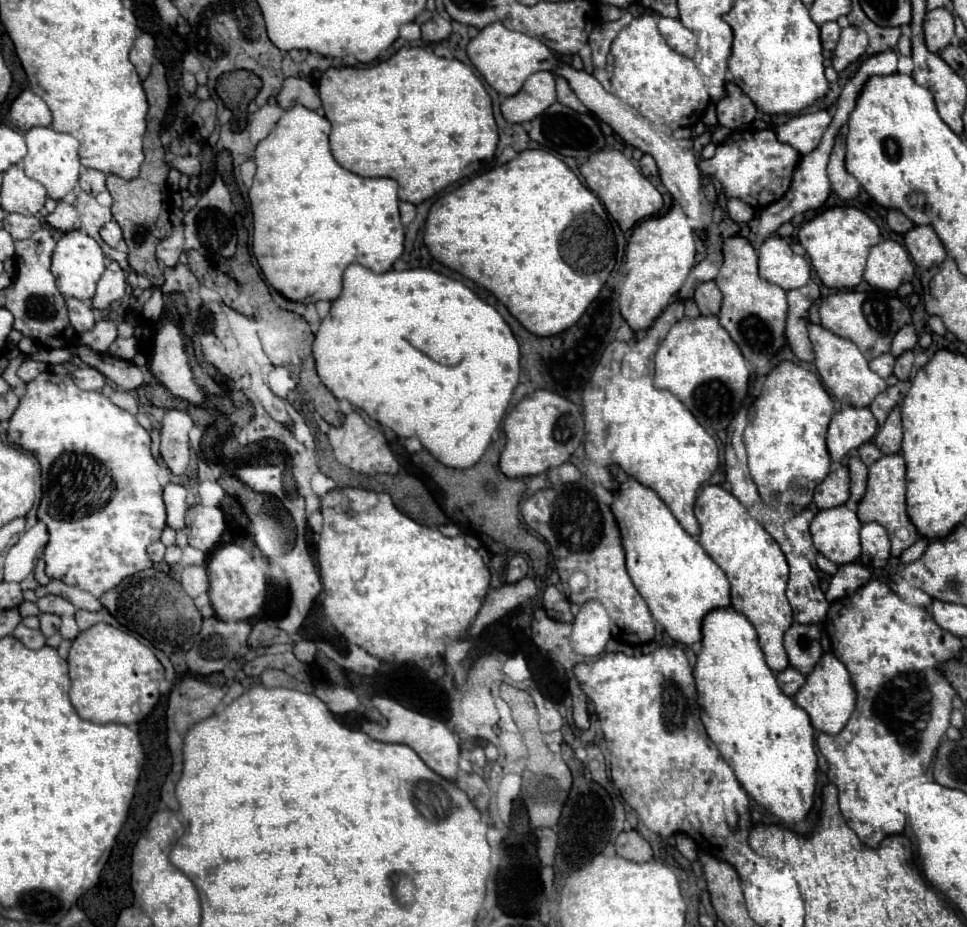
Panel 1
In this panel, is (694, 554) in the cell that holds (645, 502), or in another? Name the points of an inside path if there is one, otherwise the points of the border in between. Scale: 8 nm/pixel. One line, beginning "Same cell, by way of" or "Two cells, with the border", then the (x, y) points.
Same cell, by way of (653, 510), (668, 536), (684, 543)

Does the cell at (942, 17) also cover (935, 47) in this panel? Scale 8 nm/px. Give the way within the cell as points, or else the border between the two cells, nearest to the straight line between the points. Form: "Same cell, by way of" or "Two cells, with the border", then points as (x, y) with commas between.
Same cell, by way of (948, 34)

